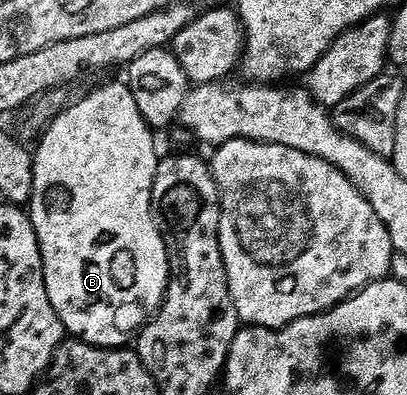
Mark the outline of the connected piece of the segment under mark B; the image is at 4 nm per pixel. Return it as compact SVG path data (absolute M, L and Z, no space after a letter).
M127 83L100 84L92 88L81 100L73 104L65 103L60 111L48 121L44 132L32 152L32 169L34 182L32 183L32 196L28 199L26 211L30 222L34 226L34 234L38 238L38 250L42 258L42 274L46 286L46 298L50 298L50 306L54 306L54 314L62 322L65 333L69 337L85 340L99 348L119 348L127 345L139 333L140 329L148 323L150 317L164 301L164 291L168 285L168 255L166 246L160 237L158 226L152 221L152 183L156 173L156 140L153 129L138 114L138 106L134 103L134 94L130 94Z

